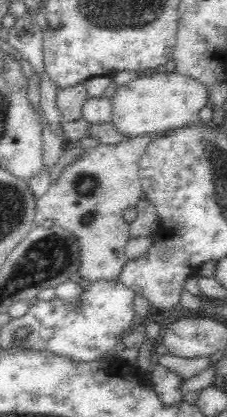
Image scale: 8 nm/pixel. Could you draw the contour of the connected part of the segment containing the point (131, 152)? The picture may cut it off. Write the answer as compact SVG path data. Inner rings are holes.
M150 133L118 144L99 143L95 148L88 149L82 157L58 171L56 177L51 181L49 189L35 203L35 212L42 214L48 220L52 220L54 225L64 228L76 239L79 245L78 263L80 263L77 274L81 278L87 278L91 282L117 280L122 266L129 259L126 256L125 247L131 235L129 224L125 222L122 216L127 208L135 207L141 201L140 160L147 150L148 143L158 136L160 134Z

